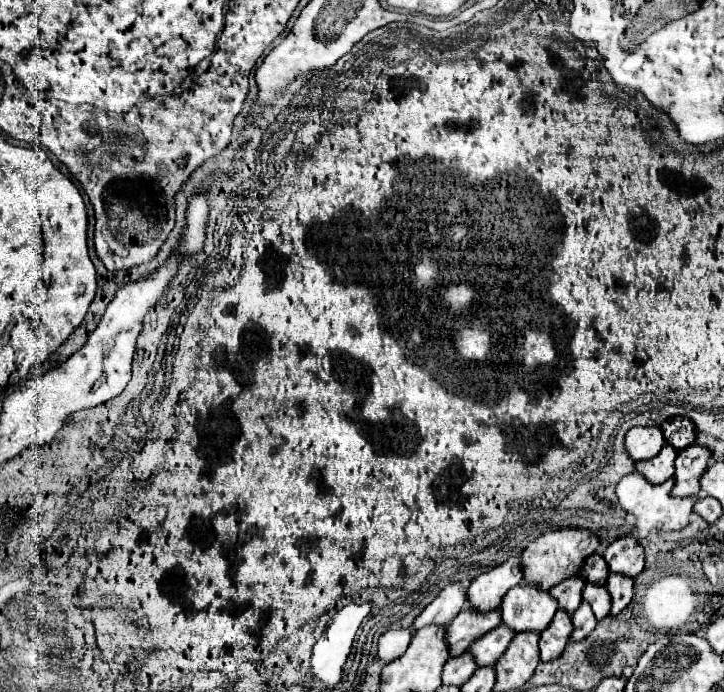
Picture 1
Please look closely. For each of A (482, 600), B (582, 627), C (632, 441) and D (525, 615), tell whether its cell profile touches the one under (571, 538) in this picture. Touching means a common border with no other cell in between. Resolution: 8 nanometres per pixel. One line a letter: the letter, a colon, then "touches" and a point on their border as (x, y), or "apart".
A: touches (522, 567)
B: apart
C: apart
D: touches (537, 584)

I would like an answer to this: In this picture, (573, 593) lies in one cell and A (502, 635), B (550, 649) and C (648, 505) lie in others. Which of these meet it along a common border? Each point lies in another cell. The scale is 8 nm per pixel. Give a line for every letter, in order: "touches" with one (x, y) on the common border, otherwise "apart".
A: apart
B: touches (565, 610)
C: apart

